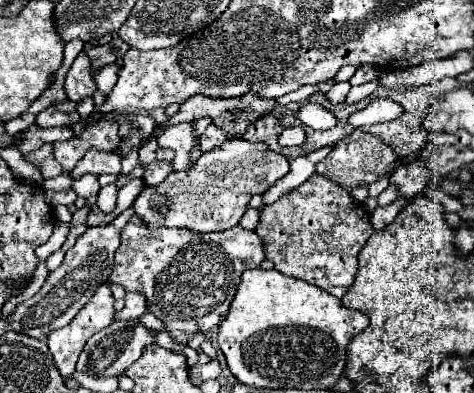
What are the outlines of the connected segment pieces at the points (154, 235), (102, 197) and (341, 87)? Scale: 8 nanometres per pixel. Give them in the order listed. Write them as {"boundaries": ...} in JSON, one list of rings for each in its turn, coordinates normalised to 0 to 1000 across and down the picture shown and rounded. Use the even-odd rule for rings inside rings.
{"boundaries":[[[[283,545],[257,585],[257,616],[241,651],[241,692],[232,697],[232,718],[262,728],[266,743],[300,748],[308,758],[308,789],[346,819],[350,845],[376,870],[401,870],[409,850],[447,840],[473,814],[506,723],[511,692],[523,682],[544,682],[557,656],[557,611],[536,585],[519,585],[506,570],[481,580],[477,590],[439,595],[414,595],[392,580],[316,585],[300,555]]],[[[228,468],[207,489],[203,519],[219,545],[236,545],[245,534],[245,499],[249,499],[249,473],[245,468]]],[[[713,209],[688,244],[700,254],[700,260],[726,260],[730,244],[738,234],[738,214],[734,209]]]]}

